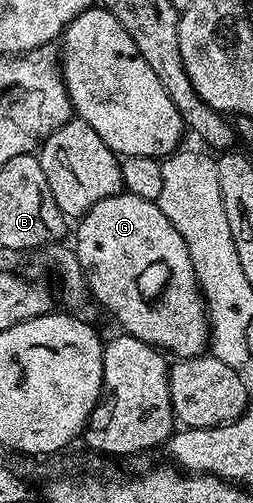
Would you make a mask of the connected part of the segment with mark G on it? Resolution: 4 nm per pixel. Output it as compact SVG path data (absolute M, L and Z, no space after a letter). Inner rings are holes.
M127 193L111 195L80 216L74 227L74 235L75 231L76 260L91 298L96 298L120 322L119 330L123 334L151 343L176 359L193 359L195 355L205 354L210 343L210 328L200 282L196 280L186 241L182 241L178 229L170 225L170 219L166 213L162 213L159 202Z

